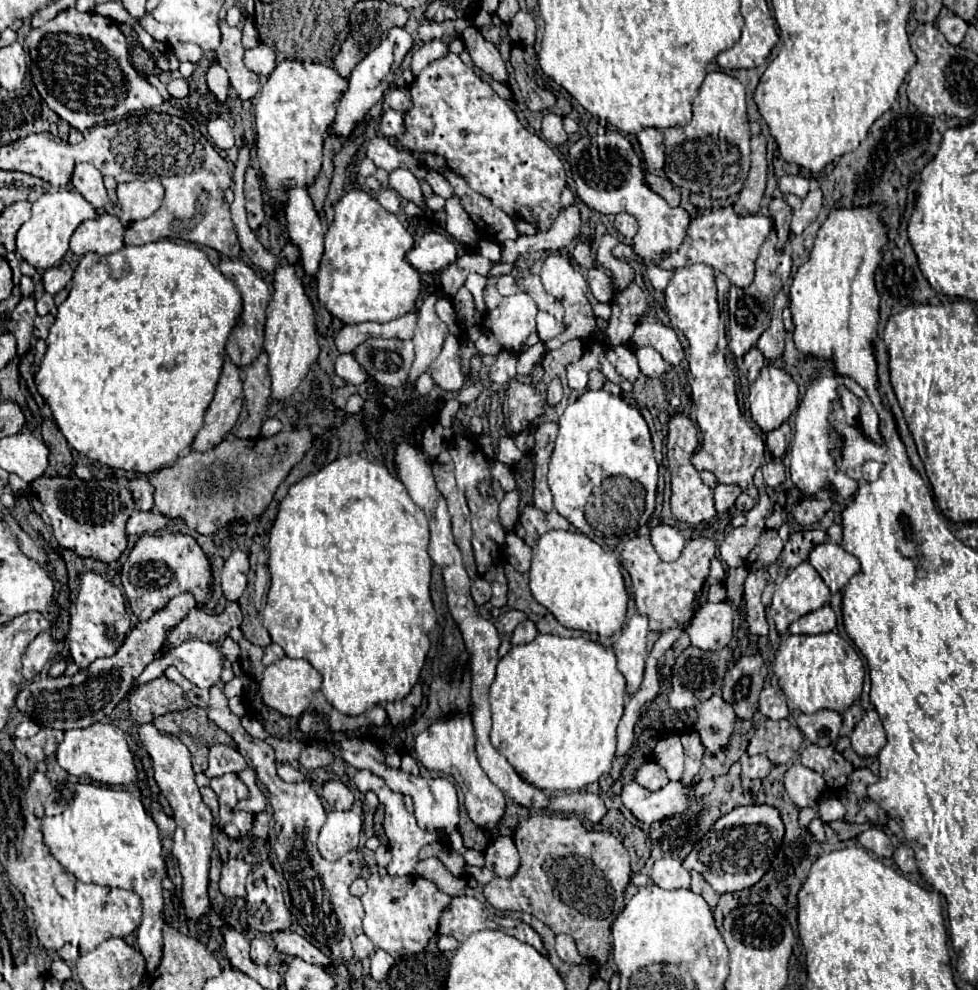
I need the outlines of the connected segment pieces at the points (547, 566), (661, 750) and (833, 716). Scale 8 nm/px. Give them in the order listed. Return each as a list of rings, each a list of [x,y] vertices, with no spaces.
[[[548,531],[532,549],[532,567],[528,572],[529,587],[534,599],[544,605],[568,629],[580,629],[590,635],[610,637],[622,629],[626,619],[628,593],[620,573],[620,561],[614,553],[604,551],[598,543],[578,531]]]
[[[668,735],[654,749],[656,763],[668,773],[668,779],[680,779],[684,771],[684,749],[678,735]]]
[[[822,709],[814,715],[806,715],[806,713],[798,715],[796,723],[810,743],[828,747],[828,745],[836,745],[836,741],[840,737],[842,715],[836,711],[830,711],[830,709]]]

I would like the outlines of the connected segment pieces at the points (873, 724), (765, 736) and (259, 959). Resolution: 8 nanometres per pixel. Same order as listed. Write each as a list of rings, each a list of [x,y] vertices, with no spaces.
[[[868,709],[860,723],[854,727],[852,735],[852,749],[860,757],[876,757],[878,751],[886,745],[886,733],[876,709]]]
[[[788,719],[766,721],[758,727],[756,735],[750,739],[748,755],[766,755],[772,763],[788,763],[800,749],[804,741],[798,727],[794,727]]]
[[[266,937],[252,939],[252,943],[250,943],[250,957],[252,957],[252,961],[256,965],[266,965],[272,953],[274,953],[274,945]]]

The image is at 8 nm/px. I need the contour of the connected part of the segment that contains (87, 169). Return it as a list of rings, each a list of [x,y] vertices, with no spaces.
[[[78,163],[74,167],[70,183],[74,185],[74,189],[94,209],[102,209],[108,203],[108,195],[106,195],[104,183],[102,183],[102,175],[100,175],[100,171],[94,165],[90,165],[90,163]]]

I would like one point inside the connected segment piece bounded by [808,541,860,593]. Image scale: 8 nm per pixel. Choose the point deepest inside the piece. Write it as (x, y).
(836, 566)

